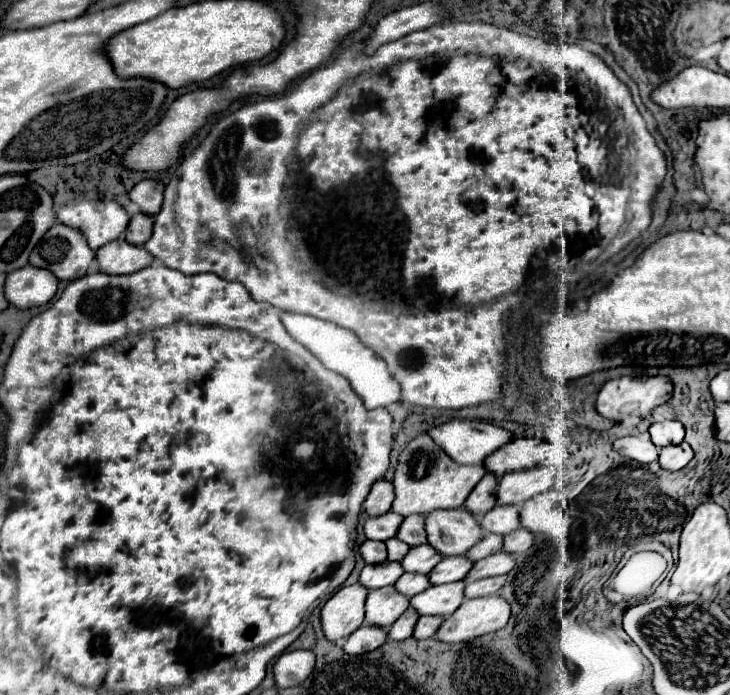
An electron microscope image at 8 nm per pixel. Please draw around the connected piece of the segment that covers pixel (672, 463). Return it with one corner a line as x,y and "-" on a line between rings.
682,441
680,445
668,445
660,449
660,467
668,469
668,471
678,471
682,467
686,467
692,459
692,447

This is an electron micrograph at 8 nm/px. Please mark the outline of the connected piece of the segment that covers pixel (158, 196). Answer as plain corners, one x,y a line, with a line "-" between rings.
144,179
130,191
130,199
134,203
138,203
142,213
156,215
162,207
162,201
164,201
164,187
166,185
162,181

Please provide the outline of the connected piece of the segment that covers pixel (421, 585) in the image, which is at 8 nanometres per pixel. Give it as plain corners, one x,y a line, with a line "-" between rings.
404,573
394,587
406,597
414,597
430,587
430,579
428,575
420,575
420,573

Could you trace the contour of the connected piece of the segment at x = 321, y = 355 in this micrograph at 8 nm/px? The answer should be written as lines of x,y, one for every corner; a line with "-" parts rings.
280,313
280,321
298,343
302,343
314,357
318,357
322,361
324,367
346,377
350,381
352,389
364,399
364,405
368,409
388,407
390,403
400,401
400,385
396,385
396,381
392,381
384,361
372,349
368,349
356,337
356,333
352,333
344,327
338,327
330,321
322,321
322,319
316,319
310,315
302,315
302,313

